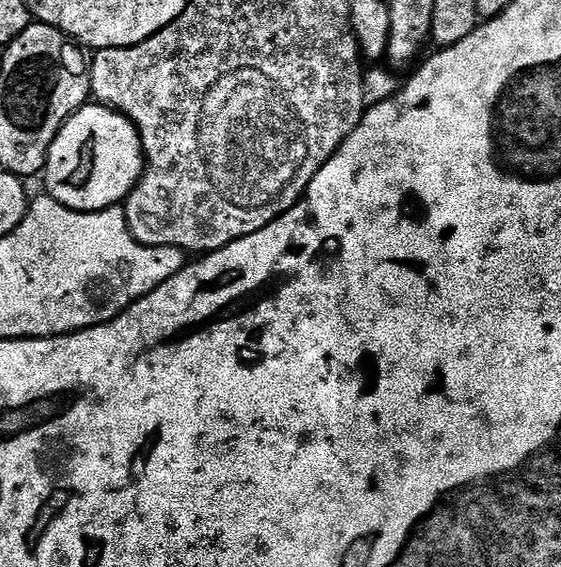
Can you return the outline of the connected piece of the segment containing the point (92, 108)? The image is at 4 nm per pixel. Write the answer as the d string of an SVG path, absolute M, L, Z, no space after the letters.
M89 102L84 107L79 108L62 127L60 127L59 134L54 138L54 142L48 151L48 161L44 163L44 171L42 173L42 180L48 183L46 188L47 195L53 196L58 202L62 202L62 206L73 208L79 212L101 212L107 208L115 208L123 205L124 201L128 199L128 195L134 191L137 184L140 183L140 176L144 173L144 147L140 144L140 130L132 121L125 118L120 112L115 112L112 108L105 108L99 102Z

